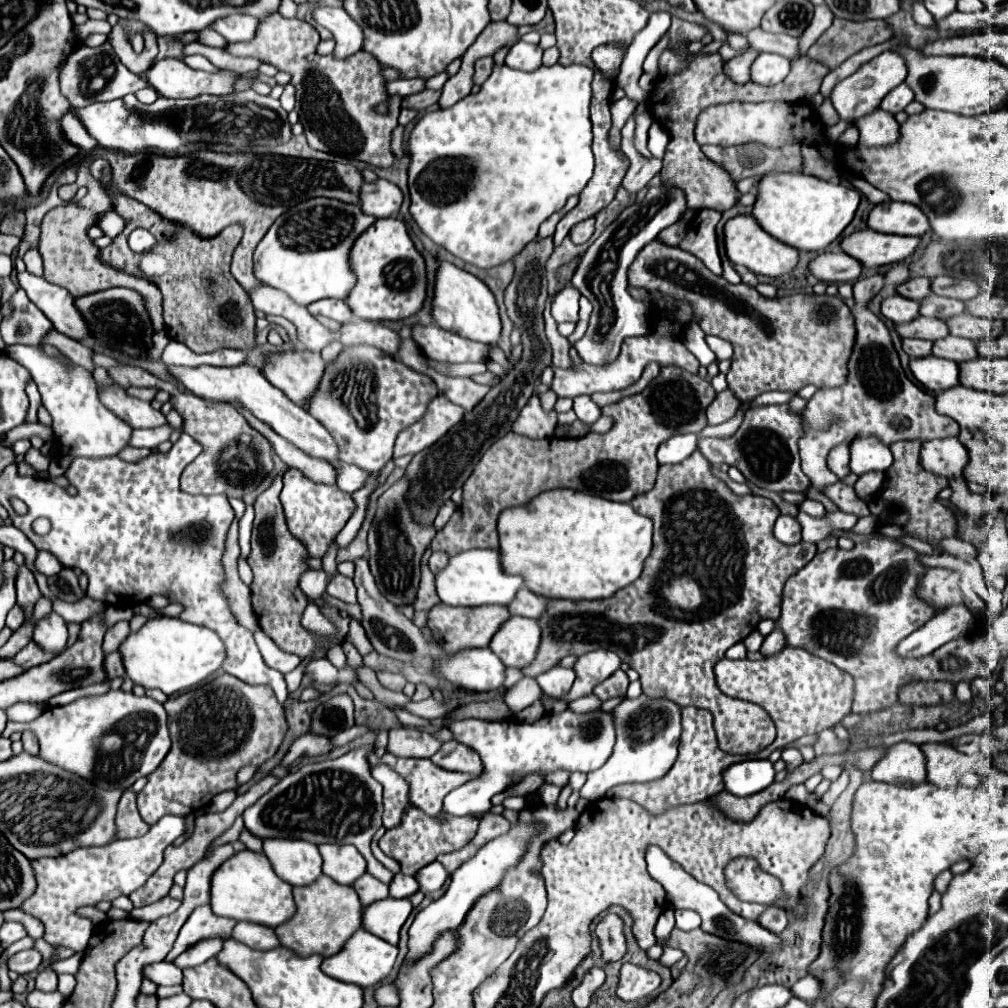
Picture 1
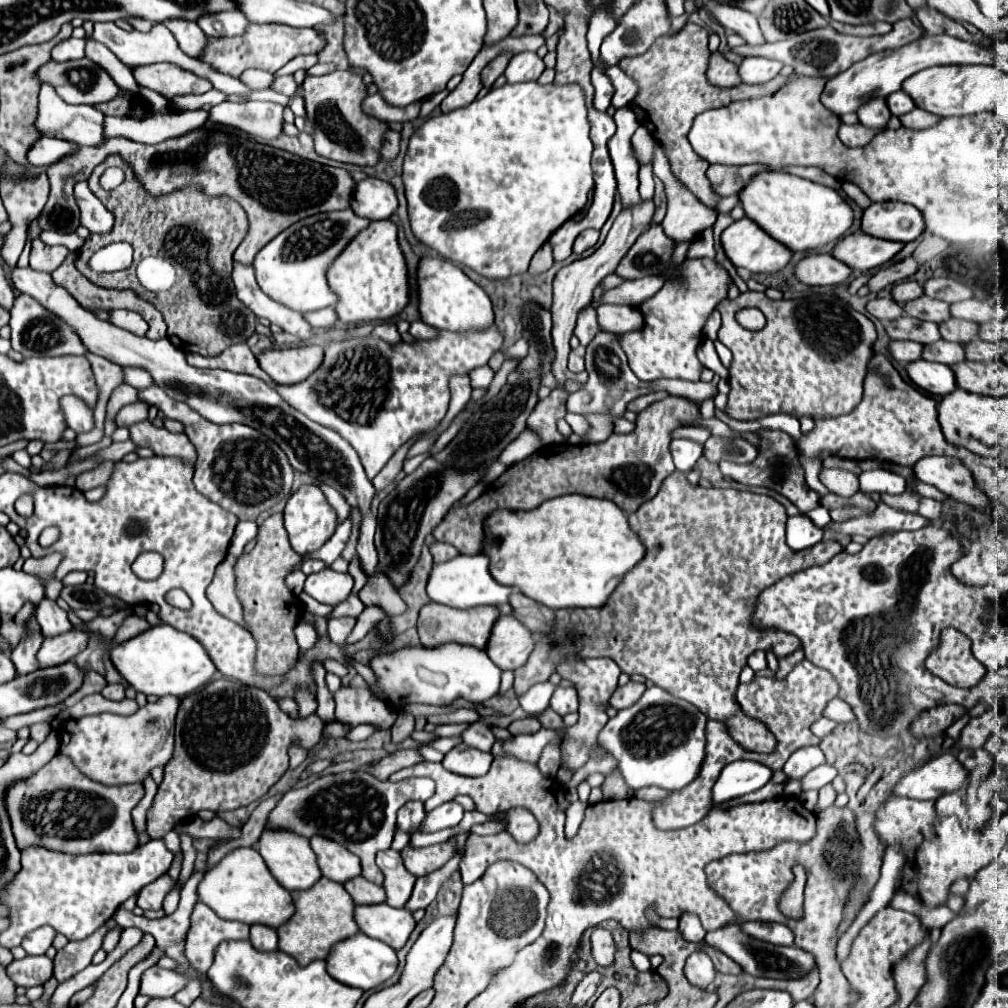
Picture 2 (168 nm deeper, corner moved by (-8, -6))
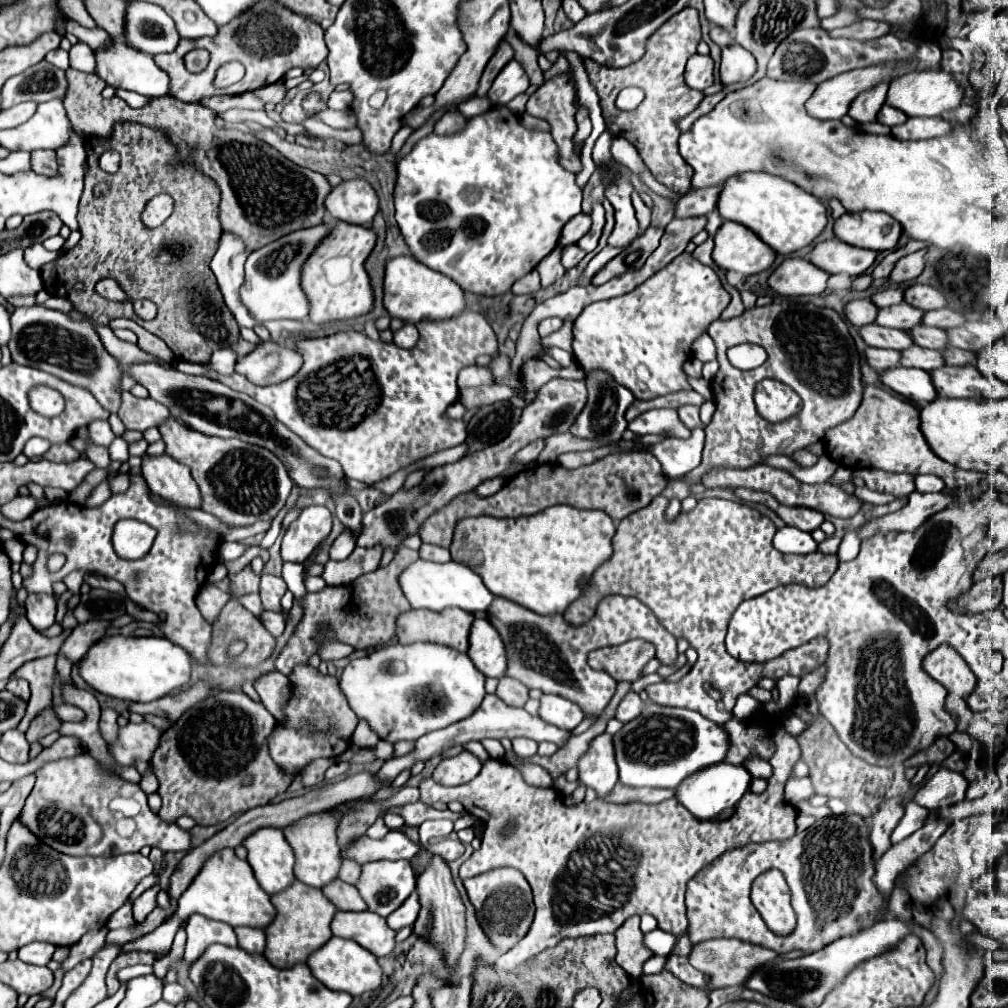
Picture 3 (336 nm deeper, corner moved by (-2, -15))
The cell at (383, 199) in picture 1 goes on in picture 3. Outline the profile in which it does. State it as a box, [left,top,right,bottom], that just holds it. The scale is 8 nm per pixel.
[325,180,379,226]

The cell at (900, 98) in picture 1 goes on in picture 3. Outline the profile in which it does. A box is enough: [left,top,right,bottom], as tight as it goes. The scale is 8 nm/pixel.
[877,104,907,126]

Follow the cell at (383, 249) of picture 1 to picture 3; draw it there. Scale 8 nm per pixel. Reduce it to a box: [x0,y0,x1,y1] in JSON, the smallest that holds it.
[301,220,373,324]

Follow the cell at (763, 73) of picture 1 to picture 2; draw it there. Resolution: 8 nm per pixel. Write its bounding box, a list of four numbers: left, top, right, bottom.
[739,57,783,85]

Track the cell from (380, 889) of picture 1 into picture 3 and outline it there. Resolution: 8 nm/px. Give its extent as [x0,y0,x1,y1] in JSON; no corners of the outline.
[321,878,365,910]

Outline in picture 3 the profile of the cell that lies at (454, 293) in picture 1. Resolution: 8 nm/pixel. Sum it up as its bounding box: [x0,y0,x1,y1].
[383,256,465,324]

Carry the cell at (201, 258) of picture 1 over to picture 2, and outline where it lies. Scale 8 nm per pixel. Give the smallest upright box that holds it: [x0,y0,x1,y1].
[77,155,257,355]

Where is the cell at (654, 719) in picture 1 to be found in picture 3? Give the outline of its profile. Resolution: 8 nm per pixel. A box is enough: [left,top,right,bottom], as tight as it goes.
[615,704,729,788]

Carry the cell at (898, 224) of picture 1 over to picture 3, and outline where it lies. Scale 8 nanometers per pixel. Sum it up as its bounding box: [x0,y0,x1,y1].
[833,212,901,252]

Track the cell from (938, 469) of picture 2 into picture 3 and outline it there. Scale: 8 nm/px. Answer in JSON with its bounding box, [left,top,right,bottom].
[915,474,945,492]

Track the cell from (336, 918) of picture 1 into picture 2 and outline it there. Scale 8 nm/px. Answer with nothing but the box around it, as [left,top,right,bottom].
[277,877,359,965]

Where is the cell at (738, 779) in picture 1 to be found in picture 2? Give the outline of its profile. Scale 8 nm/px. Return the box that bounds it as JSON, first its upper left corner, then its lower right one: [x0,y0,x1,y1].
[715,761,773,803]

